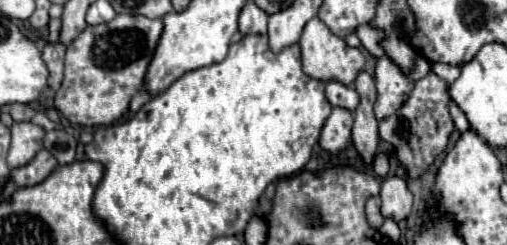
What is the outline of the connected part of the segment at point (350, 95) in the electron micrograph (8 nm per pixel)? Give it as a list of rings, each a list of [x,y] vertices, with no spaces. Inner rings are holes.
[[[336,81],[326,83],[326,99],[332,107],[342,107],[348,111],[354,111],[358,107],[358,93],[354,91],[354,87],[346,87]]]

